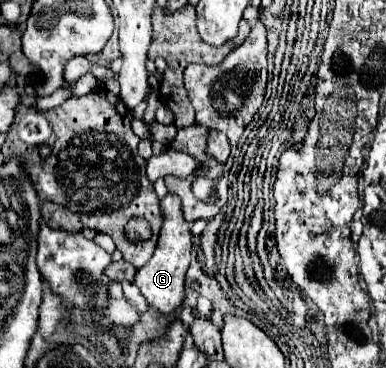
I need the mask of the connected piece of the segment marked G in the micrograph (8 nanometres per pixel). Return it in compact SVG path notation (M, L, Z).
M169 193L163 201L161 201L161 211L165 217L159 241L157 241L157 249L153 253L153 257L137 271L135 275L135 285L139 287L141 295L145 297L147 305L157 309L163 315L169 315L173 311L177 311L185 299L185 271L189 267L191 261L191 231L189 231L189 223L183 219L183 211L181 211L181 199L177 199L177 195Z

